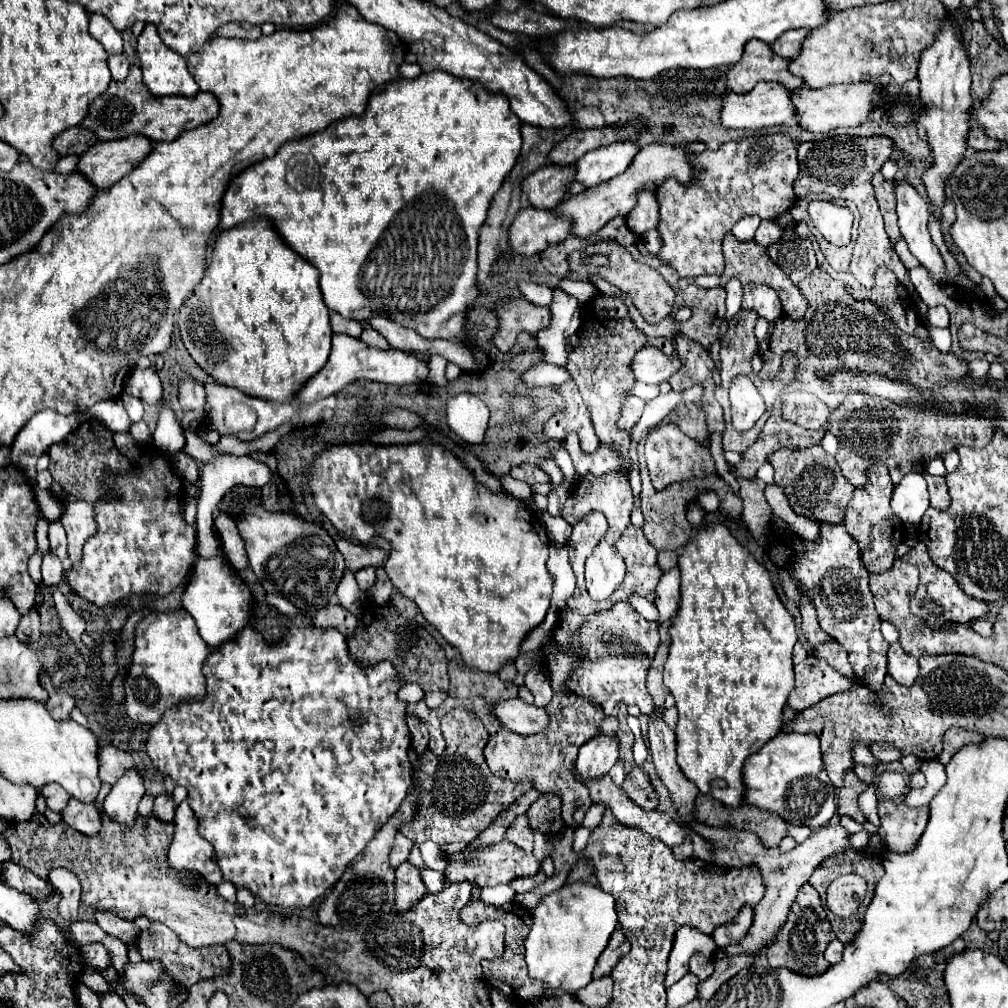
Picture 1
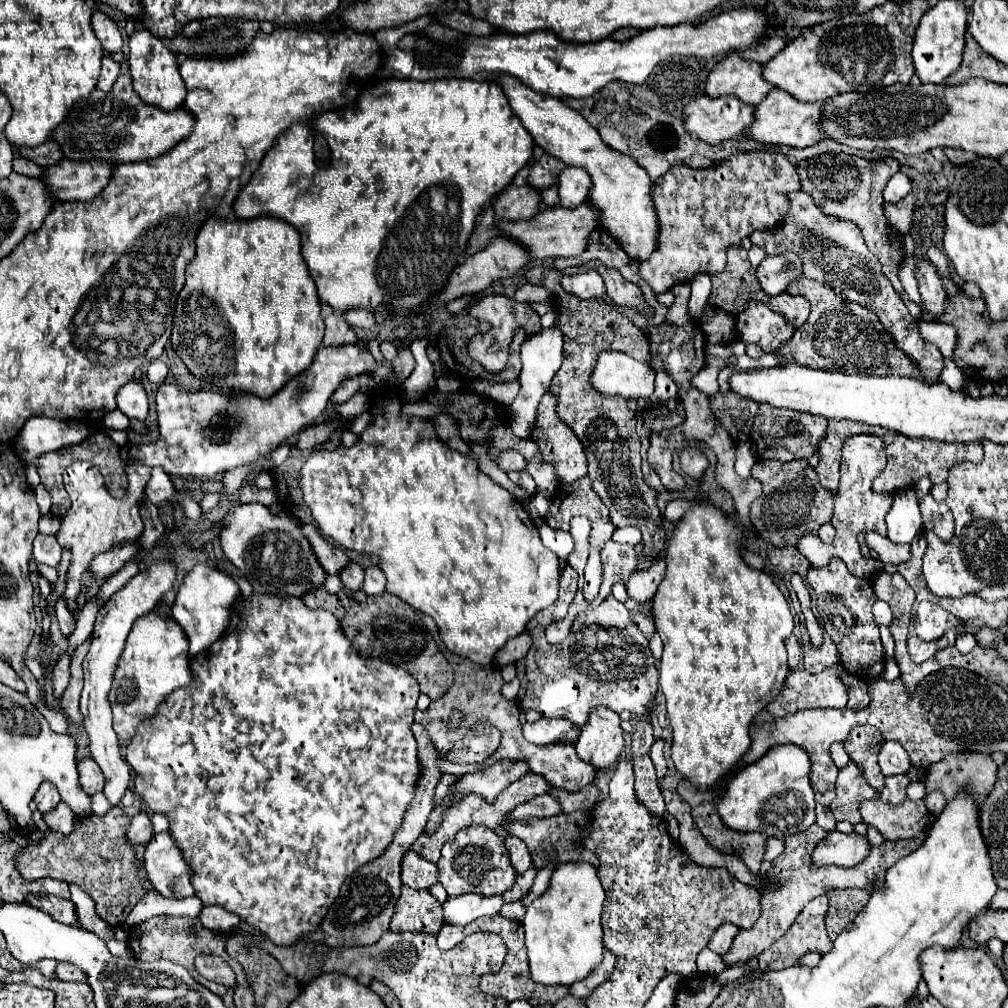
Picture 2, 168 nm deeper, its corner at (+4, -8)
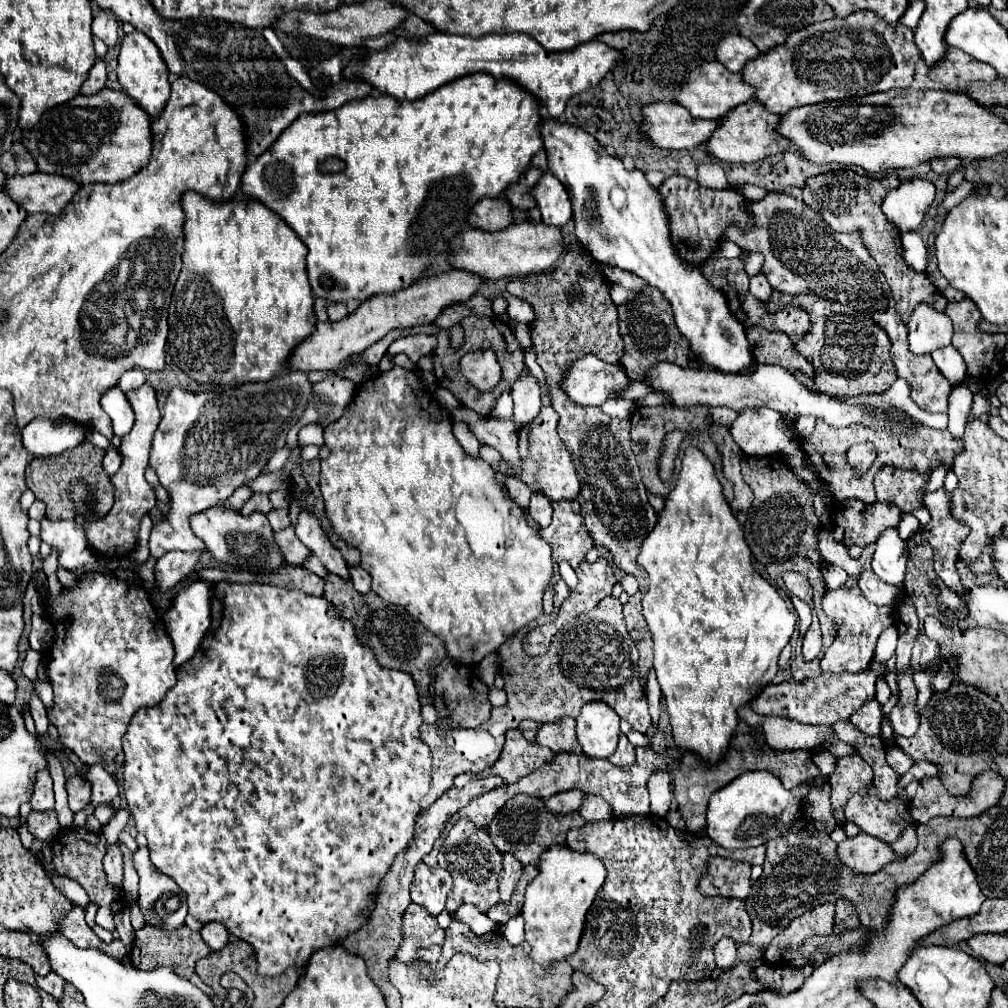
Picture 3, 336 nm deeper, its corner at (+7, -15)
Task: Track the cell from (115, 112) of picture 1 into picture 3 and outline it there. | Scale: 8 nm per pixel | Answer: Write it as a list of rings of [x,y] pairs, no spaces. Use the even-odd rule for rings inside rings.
[[[101,89],[97,95],[77,95],[71,101],[57,105],[45,115],[41,115],[39,123],[31,129],[25,129],[21,135],[21,143],[33,155],[37,163],[37,171],[53,173],[61,177],[69,177],[79,185],[87,183],[119,183],[129,179],[141,167],[149,163],[151,157],[151,119],[149,115],[133,103],[127,93]]]

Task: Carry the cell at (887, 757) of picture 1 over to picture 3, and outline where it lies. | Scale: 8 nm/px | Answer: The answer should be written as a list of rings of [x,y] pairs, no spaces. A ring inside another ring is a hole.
[[[893,747],[887,755],[887,763],[899,773],[899,775],[905,775],[909,771],[909,767],[913,765],[913,761],[909,759],[909,755],[905,755],[905,751],[901,751],[899,747]]]

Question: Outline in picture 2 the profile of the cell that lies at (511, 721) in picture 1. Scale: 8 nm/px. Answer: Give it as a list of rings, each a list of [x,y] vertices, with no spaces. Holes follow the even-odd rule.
[[[540,718],[534,724],[526,722],[522,726],[522,734],[532,744],[554,744],[560,740],[576,742],[576,738],[578,738],[576,726],[568,720],[558,720],[558,718],[554,718],[554,720]]]

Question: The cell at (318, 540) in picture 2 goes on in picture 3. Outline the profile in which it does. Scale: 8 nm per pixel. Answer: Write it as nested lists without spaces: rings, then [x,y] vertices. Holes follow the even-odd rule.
[[[293,503],[291,509],[289,509],[291,525],[289,525],[287,529],[283,529],[283,531],[273,533],[275,543],[277,543],[279,549],[281,549],[281,555],[283,555],[285,561],[291,563],[291,565],[295,565],[295,563],[297,563],[297,565],[303,565],[305,557],[309,555],[309,549],[307,549],[307,547],[297,539],[297,535],[295,535],[295,521],[297,521],[297,515],[299,515],[299,507],[297,507],[297,503]]]

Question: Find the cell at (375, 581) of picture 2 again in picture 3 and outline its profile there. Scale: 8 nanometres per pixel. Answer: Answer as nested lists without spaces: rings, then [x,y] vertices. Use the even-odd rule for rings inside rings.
[[[359,565],[357,567],[349,567],[349,575],[351,575],[351,581],[353,581],[353,587],[359,591],[359,593],[369,593],[371,591],[371,577],[365,569],[361,569]]]

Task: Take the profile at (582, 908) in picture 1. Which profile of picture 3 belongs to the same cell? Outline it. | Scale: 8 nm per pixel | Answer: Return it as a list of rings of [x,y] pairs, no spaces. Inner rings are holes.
[[[553,845],[541,855],[537,871],[537,877],[525,891],[521,915],[525,919],[525,937],[531,945],[531,959],[549,967],[555,961],[565,961],[577,951],[585,915],[607,877],[607,869],[593,853],[579,853],[567,845]]]

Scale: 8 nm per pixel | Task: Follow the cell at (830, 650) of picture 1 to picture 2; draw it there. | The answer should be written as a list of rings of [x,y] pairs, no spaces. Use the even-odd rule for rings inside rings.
[[[842,672],[840,678],[844,680],[844,686],[848,688],[848,708],[852,708],[852,710],[866,708],[868,702],[870,702],[866,682],[856,678],[856,676],[852,676],[852,674],[846,674],[846,672]]]

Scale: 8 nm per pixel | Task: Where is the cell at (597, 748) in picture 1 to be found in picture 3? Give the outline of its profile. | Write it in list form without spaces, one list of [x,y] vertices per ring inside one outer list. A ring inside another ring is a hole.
[[[587,703],[577,717],[577,739],[583,753],[599,759],[609,757],[617,747],[619,721],[619,715],[607,703]]]

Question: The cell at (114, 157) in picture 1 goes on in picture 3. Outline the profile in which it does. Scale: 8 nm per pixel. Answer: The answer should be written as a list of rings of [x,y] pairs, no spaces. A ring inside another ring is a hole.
[[[31,173],[7,177],[3,189],[29,215],[33,213],[57,215],[73,199],[79,185],[73,179],[65,179],[59,175]]]

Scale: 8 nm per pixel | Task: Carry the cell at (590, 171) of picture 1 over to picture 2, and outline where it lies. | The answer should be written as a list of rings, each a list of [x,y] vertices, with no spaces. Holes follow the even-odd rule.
[[[568,166],[560,176],[560,204],[566,208],[574,208],[578,204],[582,204],[584,200],[588,200],[590,190],[592,190],[592,178],[588,176],[588,172],[584,174],[582,168],[576,166]]]

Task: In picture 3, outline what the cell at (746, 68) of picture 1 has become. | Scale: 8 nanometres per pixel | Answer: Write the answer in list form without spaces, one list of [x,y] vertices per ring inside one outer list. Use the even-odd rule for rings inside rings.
[[[709,61],[705,65],[701,65],[699,69],[691,71],[687,81],[679,87],[677,91],[677,103],[683,105],[685,109],[689,109],[689,113],[693,117],[699,119],[719,119],[725,115],[725,111],[731,111],[733,107],[751,101],[753,99],[753,87],[749,87],[739,73],[731,73],[727,71],[719,61]]]

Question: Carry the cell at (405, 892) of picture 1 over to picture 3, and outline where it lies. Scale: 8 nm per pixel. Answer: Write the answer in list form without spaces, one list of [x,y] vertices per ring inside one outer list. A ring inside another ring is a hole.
[[[415,903],[407,907],[403,915],[403,933],[405,939],[395,955],[401,963],[413,963],[413,959],[435,963],[441,957],[445,931],[423,907]]]

